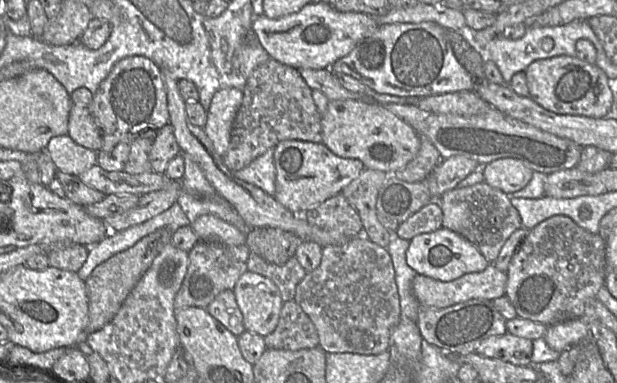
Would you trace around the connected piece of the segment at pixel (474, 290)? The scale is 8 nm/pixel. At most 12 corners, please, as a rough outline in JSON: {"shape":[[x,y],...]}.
{"shape":[[489,264],[449,282],[417,274],[420,306],[441,309],[505,295],[506,272]]}

